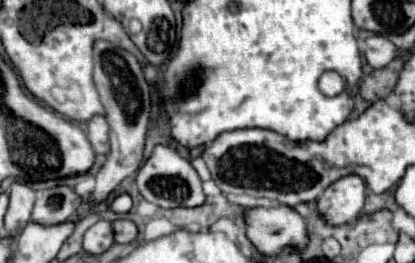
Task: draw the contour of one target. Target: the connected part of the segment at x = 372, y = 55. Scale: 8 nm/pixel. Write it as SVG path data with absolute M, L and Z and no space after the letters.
M373 34L371 38L365 40L365 44L367 44L365 56L373 68L383 68L397 56L395 44L381 34Z

